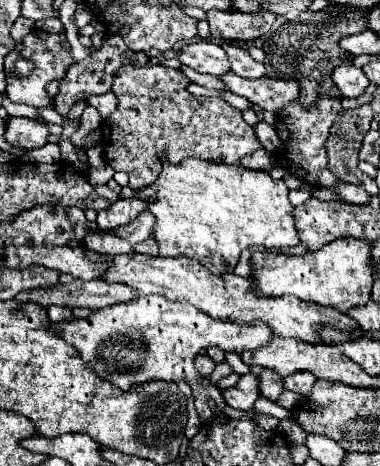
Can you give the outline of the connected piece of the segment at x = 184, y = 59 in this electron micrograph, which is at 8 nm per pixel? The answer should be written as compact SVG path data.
M197 40L193 44L181 46L177 52L177 60L201 74L213 74L221 78L229 70L229 62L225 50L211 40Z

